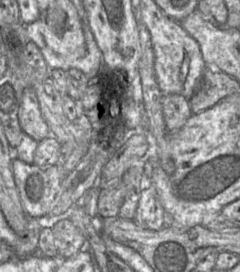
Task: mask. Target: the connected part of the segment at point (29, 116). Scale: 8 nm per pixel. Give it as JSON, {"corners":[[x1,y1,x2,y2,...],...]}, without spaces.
{"corners":[[26,88,19,107,19,123,22,131,38,142,55,137,45,121,34,88]]}

